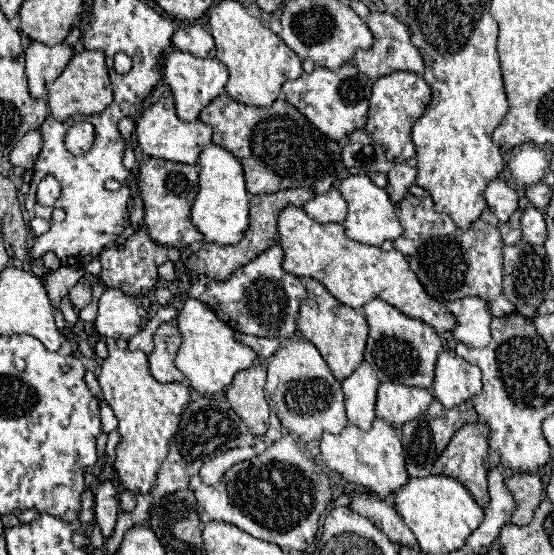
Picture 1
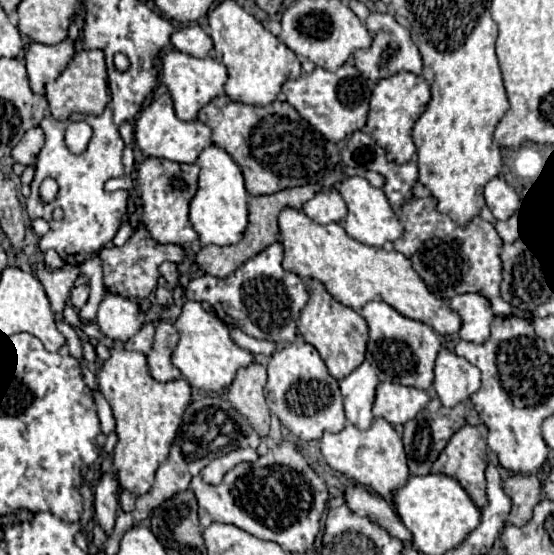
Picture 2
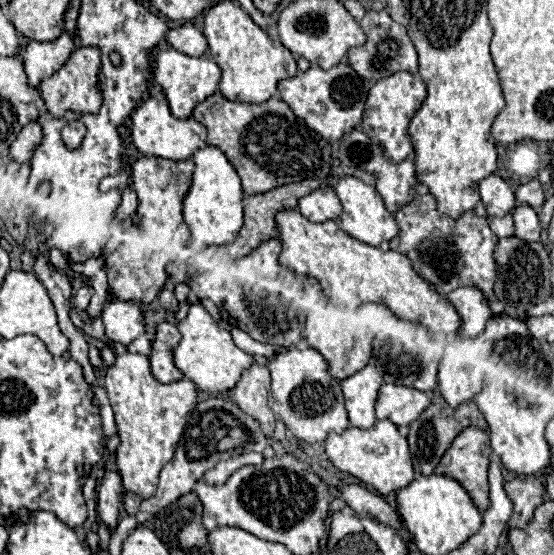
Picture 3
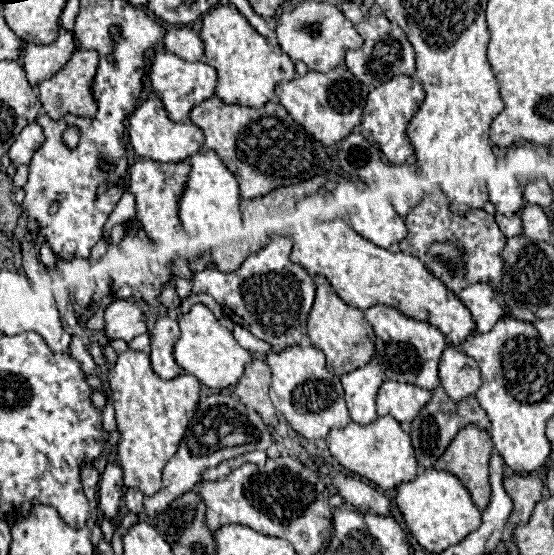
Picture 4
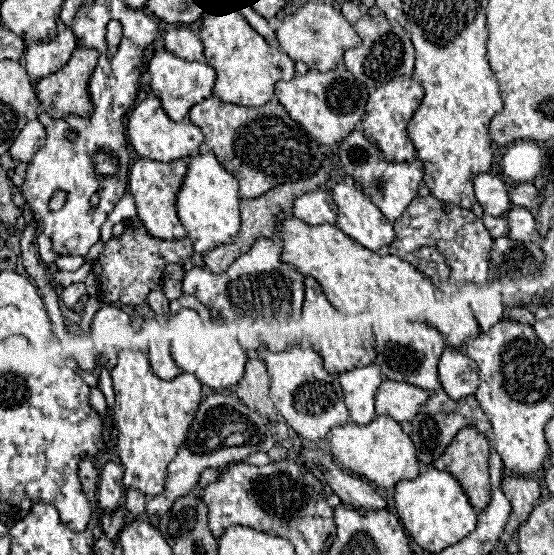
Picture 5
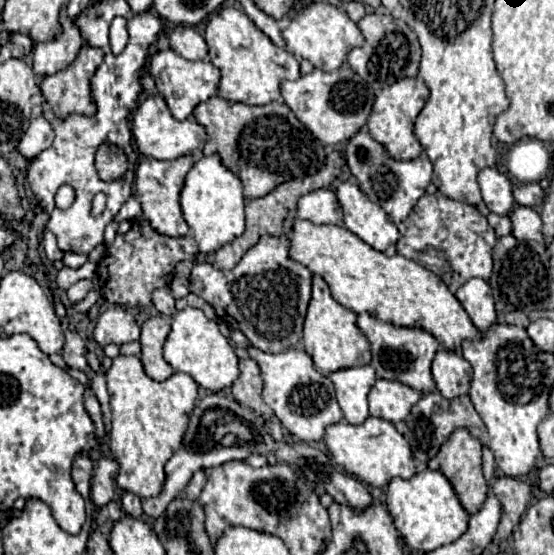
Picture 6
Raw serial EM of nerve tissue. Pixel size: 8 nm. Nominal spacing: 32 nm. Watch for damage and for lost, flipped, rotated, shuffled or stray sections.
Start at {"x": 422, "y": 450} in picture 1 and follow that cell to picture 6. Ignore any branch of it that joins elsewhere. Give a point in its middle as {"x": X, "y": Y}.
{"x": 434, "y": 419}

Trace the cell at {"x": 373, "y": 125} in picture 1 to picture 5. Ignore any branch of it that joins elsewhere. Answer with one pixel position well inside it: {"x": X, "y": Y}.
{"x": 389, "y": 110}

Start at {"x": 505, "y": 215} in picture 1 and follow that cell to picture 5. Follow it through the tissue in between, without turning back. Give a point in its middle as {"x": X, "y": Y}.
{"x": 491, "y": 194}

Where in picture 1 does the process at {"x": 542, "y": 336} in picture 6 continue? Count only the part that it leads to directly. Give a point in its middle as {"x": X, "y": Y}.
{"x": 550, "y": 326}

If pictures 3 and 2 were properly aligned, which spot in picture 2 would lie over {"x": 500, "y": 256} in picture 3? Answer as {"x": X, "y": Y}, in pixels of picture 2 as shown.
{"x": 504, "y": 258}

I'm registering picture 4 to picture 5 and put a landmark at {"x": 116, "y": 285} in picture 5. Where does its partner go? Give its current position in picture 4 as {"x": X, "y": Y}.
{"x": 128, "y": 282}

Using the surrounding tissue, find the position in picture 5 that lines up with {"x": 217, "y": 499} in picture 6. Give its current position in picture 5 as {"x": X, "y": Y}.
{"x": 223, "y": 498}

